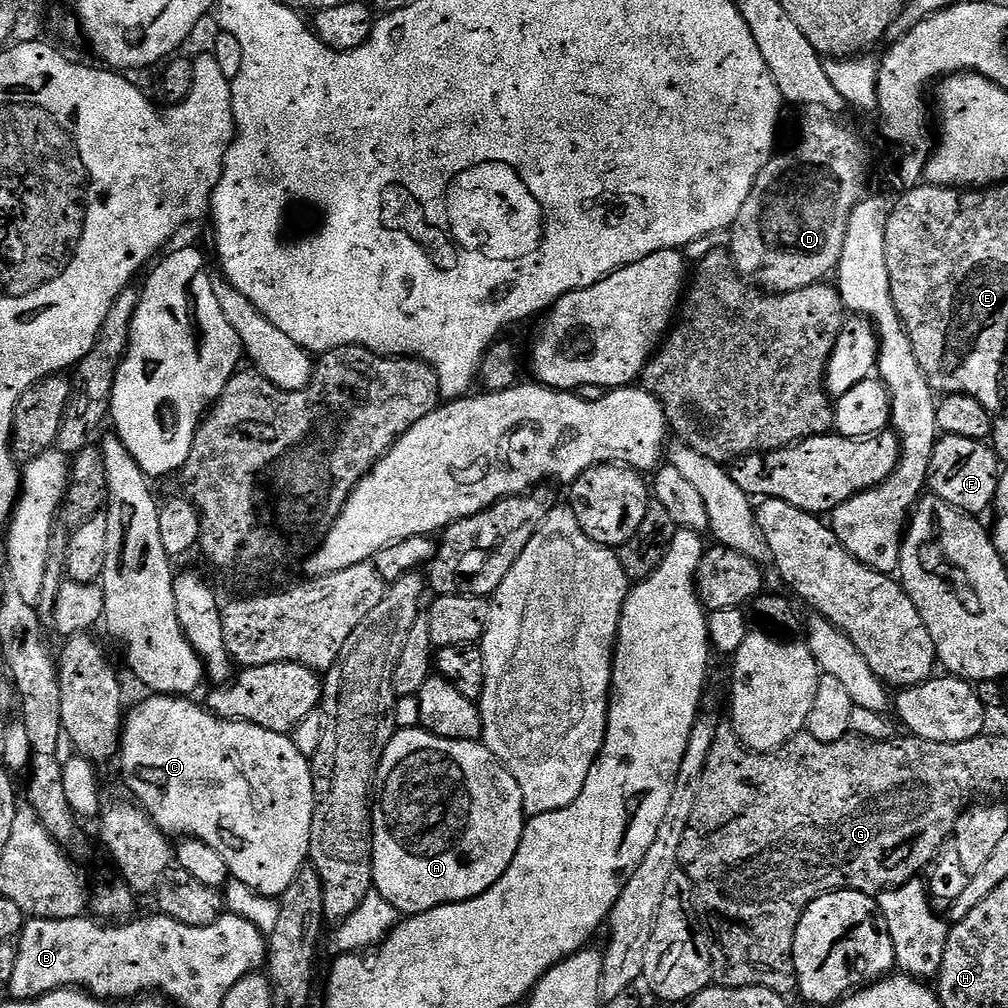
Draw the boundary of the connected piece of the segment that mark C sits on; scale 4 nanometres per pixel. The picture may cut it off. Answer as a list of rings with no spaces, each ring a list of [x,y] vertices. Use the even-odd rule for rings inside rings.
[[[152,694],[147,697],[136,709],[127,713],[122,735],[120,737],[120,751],[118,765],[124,775],[124,784],[129,788],[131,799],[147,812],[148,817],[157,824],[169,837],[180,838],[187,834],[189,837],[206,842],[226,858],[226,866],[231,879],[242,882],[259,896],[279,898],[294,882],[294,878],[305,867],[309,859],[310,834],[312,833],[312,815],[316,809],[316,795],[312,781],[312,766],[309,757],[303,756],[298,746],[292,741],[291,735],[266,730],[257,724],[247,724],[244,720],[224,720],[209,712],[203,703],[195,704],[195,699],[183,696],[161,696]]]

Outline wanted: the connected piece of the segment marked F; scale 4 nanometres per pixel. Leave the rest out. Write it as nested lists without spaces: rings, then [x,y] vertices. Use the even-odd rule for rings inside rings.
[[[941,435],[934,446],[932,465],[928,471],[927,487],[931,495],[942,498],[967,516],[983,517],[983,512],[996,503],[996,491],[1002,465],[991,443],[962,436]]]

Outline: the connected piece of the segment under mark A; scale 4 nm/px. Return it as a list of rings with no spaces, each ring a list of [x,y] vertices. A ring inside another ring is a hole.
[[[401,727],[392,737],[390,746],[386,746],[386,754],[380,763],[378,777],[378,807],[374,812],[372,826],[372,883],[375,891],[379,892],[390,906],[394,906],[397,913],[415,914],[434,910],[443,904],[457,904],[463,900],[473,900],[482,895],[514,862],[514,854],[518,854],[518,846],[522,842],[526,817],[524,815],[524,803],[522,802],[522,790],[518,790],[518,782],[504,769],[504,763],[495,756],[483,742],[475,740],[447,740],[433,732],[425,732],[423,727]]]

